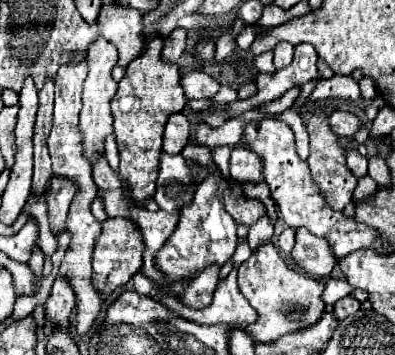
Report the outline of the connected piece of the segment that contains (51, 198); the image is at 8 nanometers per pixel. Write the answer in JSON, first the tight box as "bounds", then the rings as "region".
{"bounds":[44,175,78,235],"region":[[[52,175],[50,179],[50,191],[44,195],[46,197],[46,207],[48,207],[48,223],[52,235],[58,235],[60,231],[66,229],[66,217],[68,217],[68,207],[78,193],[78,185],[70,181],[68,177],[58,177]]]}

